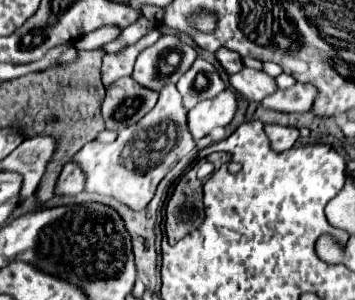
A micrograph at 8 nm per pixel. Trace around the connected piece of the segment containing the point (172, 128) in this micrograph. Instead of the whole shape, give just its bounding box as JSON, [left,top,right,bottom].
[72,86,196,212]

